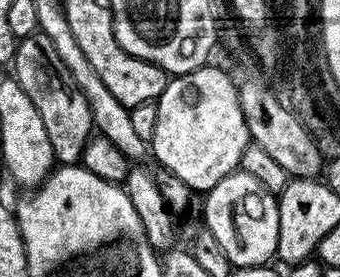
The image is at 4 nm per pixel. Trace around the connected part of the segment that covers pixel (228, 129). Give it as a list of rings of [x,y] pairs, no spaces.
[[[203,66],[185,72],[183,76],[174,76],[158,97],[156,103],[156,130],[152,141],[152,156],[159,160],[161,167],[171,172],[180,182],[190,187],[191,193],[205,194],[211,192],[228,174],[232,174],[241,165],[244,150],[252,142],[250,131],[244,122],[244,114],[240,110],[238,84],[230,81],[226,72],[218,68]]]

